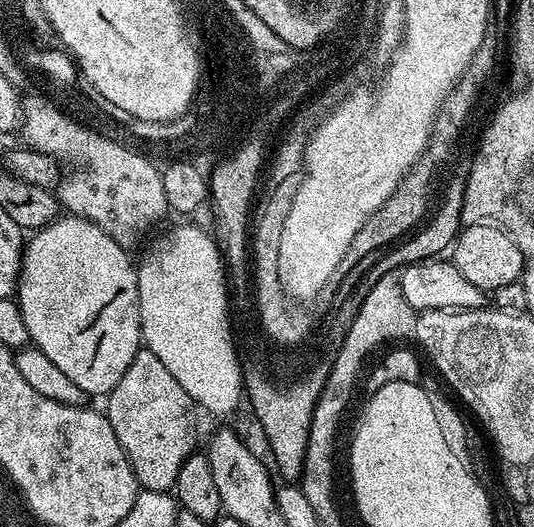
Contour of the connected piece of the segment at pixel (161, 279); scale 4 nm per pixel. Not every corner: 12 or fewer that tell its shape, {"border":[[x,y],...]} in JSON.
{"border":[[194,222],[138,260],[142,342],[211,415],[243,371],[214,238]]}

